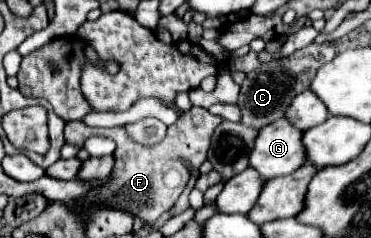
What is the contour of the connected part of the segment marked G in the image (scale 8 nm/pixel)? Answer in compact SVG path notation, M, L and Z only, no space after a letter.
M276 120L262 128L250 150L248 166L254 168L262 180L288 176L298 170L306 156L302 156L302 132L288 120Z

